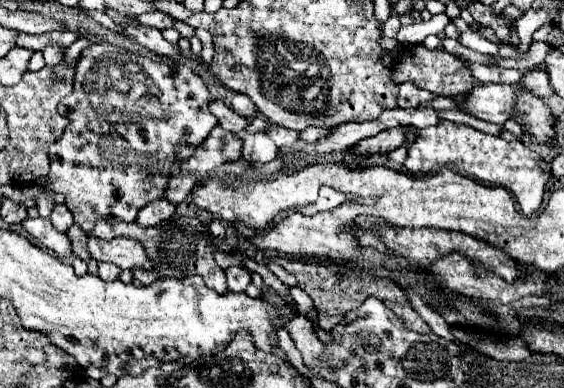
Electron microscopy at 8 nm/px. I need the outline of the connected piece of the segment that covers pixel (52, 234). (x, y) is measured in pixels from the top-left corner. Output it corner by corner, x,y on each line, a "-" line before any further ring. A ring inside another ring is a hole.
36,217
36,219
24,219
22,221
22,227
24,231
36,239
40,245
44,245
46,249
50,249
52,253
56,253
58,257
68,257
72,251
70,251
70,241
66,239
64,233
60,233
50,219
42,219
42,217

